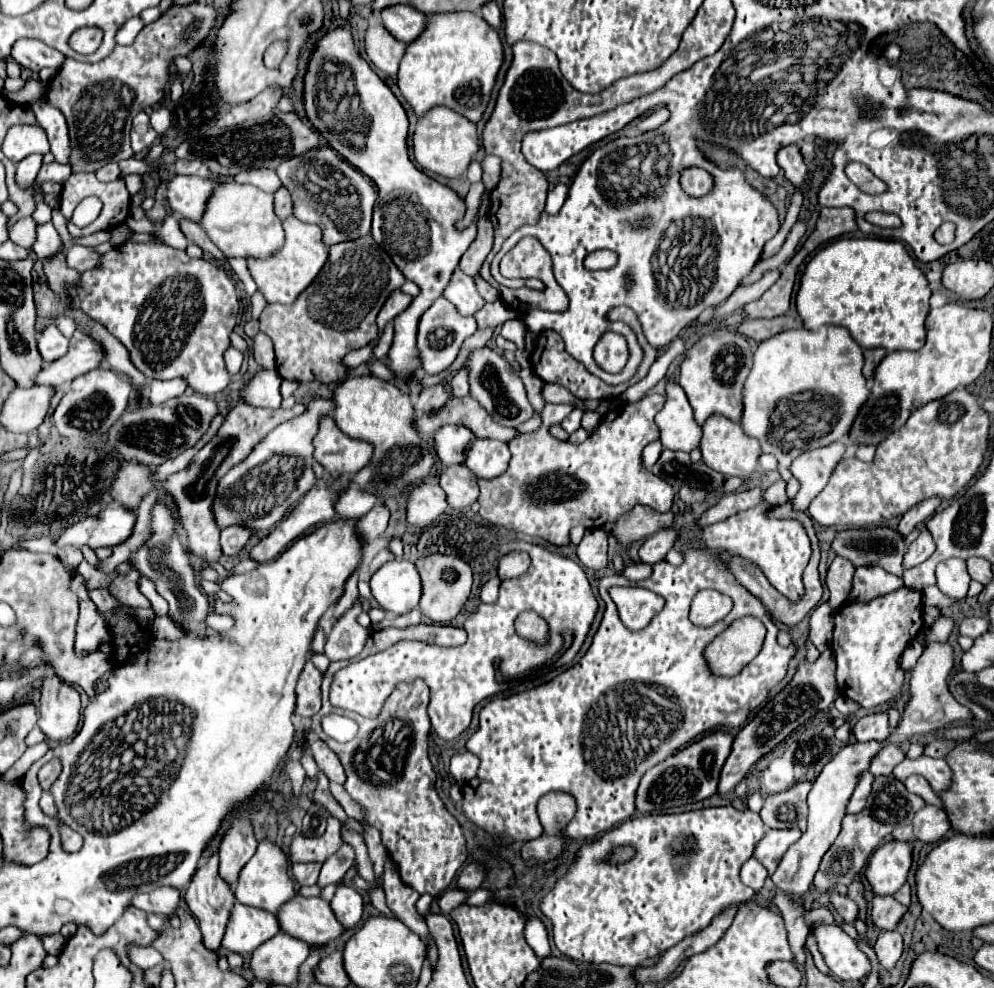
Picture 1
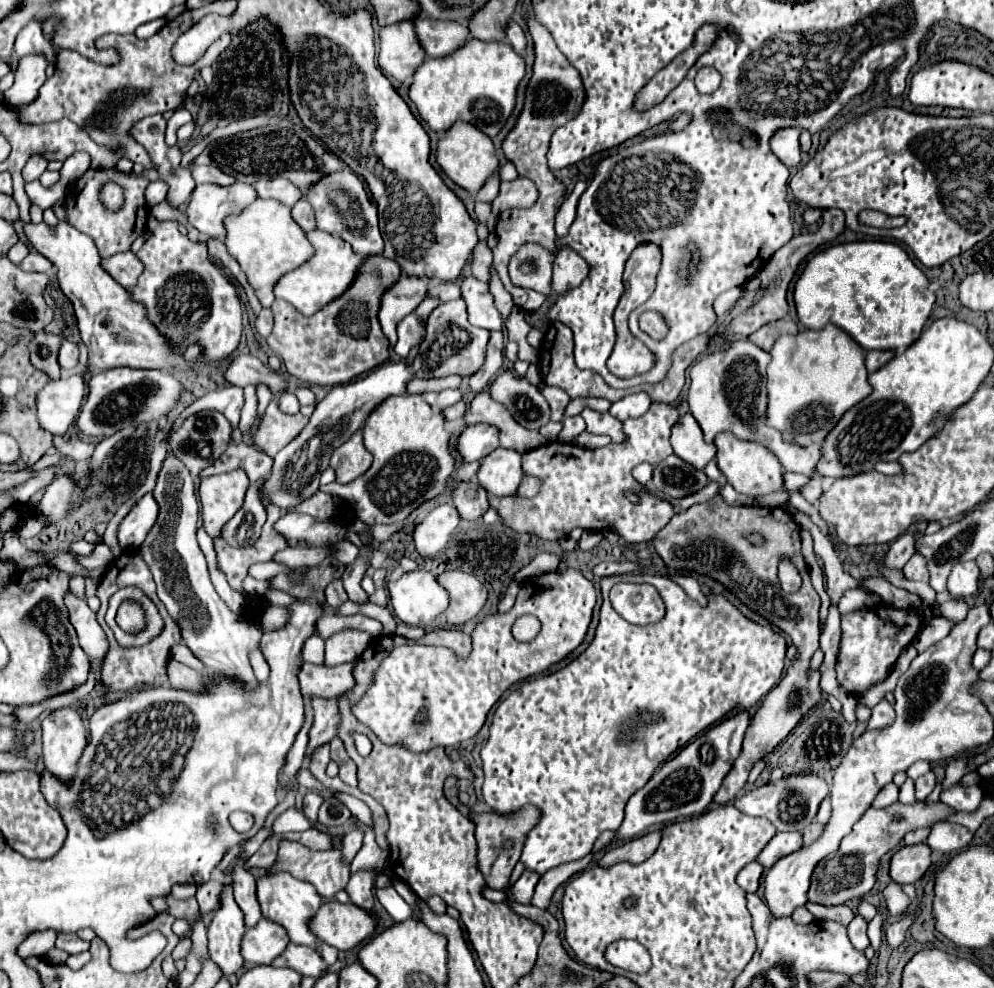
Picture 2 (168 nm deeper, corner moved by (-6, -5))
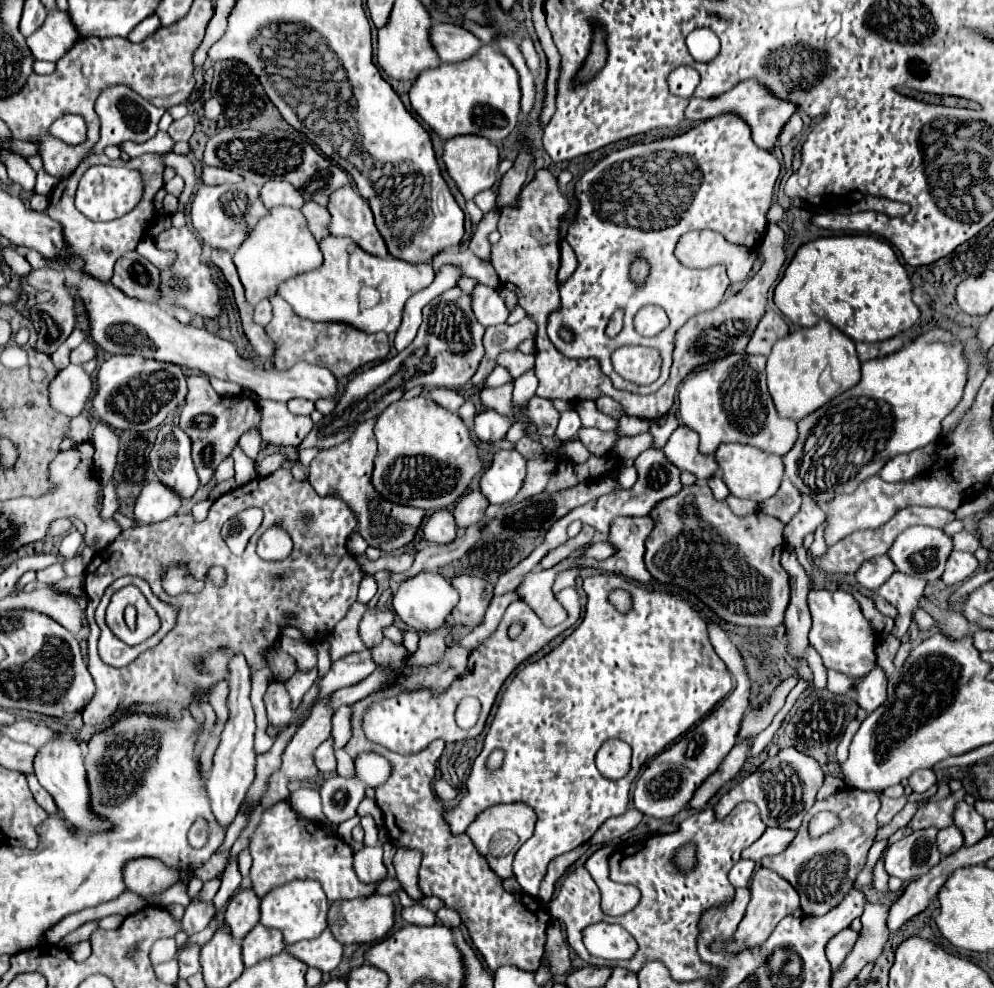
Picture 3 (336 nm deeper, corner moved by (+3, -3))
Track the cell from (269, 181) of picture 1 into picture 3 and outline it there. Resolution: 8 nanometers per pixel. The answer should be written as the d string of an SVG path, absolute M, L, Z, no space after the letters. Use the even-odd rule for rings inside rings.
M268 181L268 183L264 183L262 189L260 189L260 199L264 201L264 205L268 209L276 207L276 205L300 209L302 203L304 203L300 193L288 181Z

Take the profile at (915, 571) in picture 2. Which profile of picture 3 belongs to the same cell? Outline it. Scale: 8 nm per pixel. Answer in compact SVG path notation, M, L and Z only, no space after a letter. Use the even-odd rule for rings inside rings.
M894 571L894 575L878 589L878 595L890 601L898 609L898 617L894 619L894 629L892 635L896 639L902 639L908 633L908 627L912 623L910 613L918 605L918 597L924 595L926 581L908 577L906 573Z

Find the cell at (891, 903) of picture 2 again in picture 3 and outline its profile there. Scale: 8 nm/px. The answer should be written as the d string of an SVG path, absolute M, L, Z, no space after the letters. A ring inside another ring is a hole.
M882 857L878 859L876 867L874 867L874 887L880 891L880 893L888 893L888 873L884 869L884 861Z

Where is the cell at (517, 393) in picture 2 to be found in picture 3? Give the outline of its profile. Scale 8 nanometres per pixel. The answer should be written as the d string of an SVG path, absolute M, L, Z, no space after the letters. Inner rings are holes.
M534 395L524 407L524 415L536 425L538 435L554 437L554 429L558 425L560 413L552 407L550 399L542 399L542 397Z

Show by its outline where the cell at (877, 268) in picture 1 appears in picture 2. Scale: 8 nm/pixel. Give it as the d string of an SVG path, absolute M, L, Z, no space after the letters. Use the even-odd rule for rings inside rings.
M855 241L831 245L813 255L801 271L793 301L799 321L807 329L833 323L847 331L863 349L891 349L903 353L919 339L935 303L929 279L895 243Z

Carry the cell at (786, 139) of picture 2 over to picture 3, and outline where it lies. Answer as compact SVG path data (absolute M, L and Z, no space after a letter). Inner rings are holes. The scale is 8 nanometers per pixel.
M744 81L744 83L736 85L732 91L720 95L720 97L692 99L688 109L686 109L686 119L704 121L704 119L716 117L716 115L726 113L726 111L732 111L732 113L738 113L740 117L744 117L744 121L752 129L754 143L760 145L766 151L774 151L774 147L778 145L778 137L780 137L784 125L788 123L788 119L792 117L792 113L796 111L796 107L792 103L788 103L788 101L780 101L780 99L772 97L772 93L766 87L762 87L760 83L756 83L756 81Z

